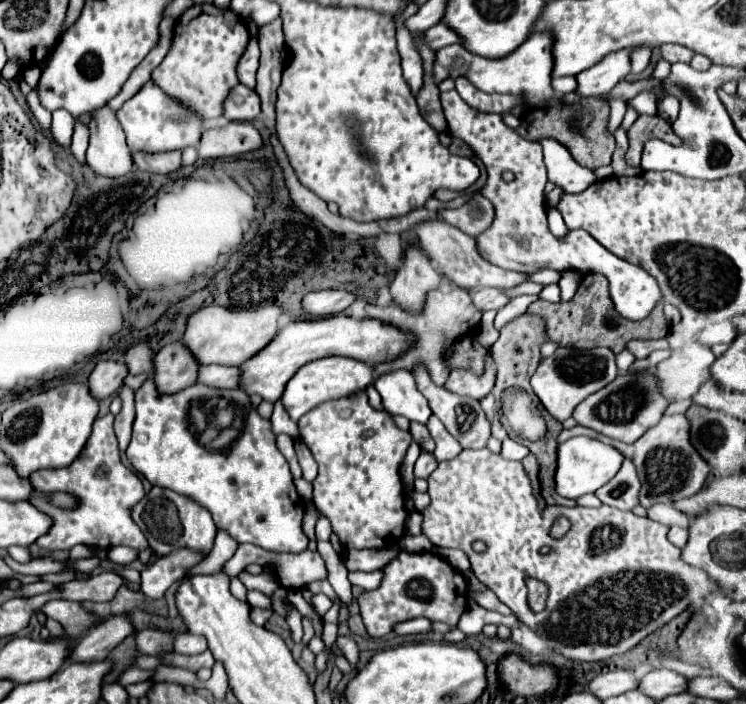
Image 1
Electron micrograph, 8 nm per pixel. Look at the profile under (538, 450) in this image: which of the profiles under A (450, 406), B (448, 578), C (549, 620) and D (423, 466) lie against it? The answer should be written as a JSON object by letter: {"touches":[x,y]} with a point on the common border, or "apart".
{"A":"apart","B":"apart","C":{"touches":[562,505]},"D":"apart"}

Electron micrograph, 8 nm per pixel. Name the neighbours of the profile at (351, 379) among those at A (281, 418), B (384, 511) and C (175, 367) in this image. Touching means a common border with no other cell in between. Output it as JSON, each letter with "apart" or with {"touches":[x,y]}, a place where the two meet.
{"A":{"touches":[287,412]},"B":{"touches":[328,401]},"C":"apart"}

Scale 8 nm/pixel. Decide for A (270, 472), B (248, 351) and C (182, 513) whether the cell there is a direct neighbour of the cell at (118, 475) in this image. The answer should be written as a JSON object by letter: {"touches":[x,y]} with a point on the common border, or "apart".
{"A":{"touches":[131,467]},"B":"apart","C":{"touches":[136,523]}}

